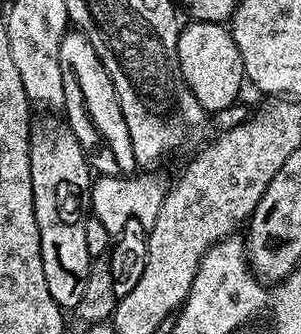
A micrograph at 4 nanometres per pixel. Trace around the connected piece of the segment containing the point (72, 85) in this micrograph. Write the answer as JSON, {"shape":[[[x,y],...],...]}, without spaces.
{"shape":[[[76,30],[66,31],[63,42],[59,46],[59,70],[63,70],[63,94],[65,100],[87,100],[85,118],[95,134],[95,150],[105,150],[111,154],[115,166],[125,170],[138,171],[137,159],[133,157],[131,134],[127,130],[127,122],[123,118],[123,110],[119,106],[119,91],[114,77],[107,74],[99,54],[95,54],[95,46],[83,33]]]}

